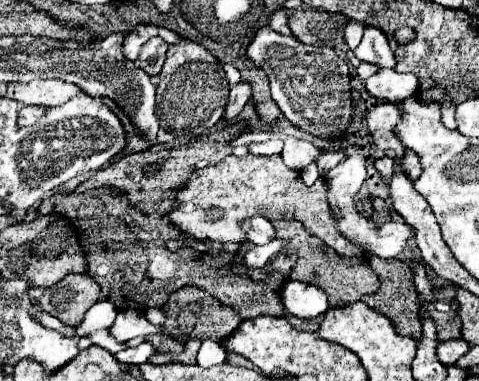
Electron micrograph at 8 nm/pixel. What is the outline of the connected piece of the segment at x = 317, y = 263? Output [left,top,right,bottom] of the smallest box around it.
[272,220,378,308]

